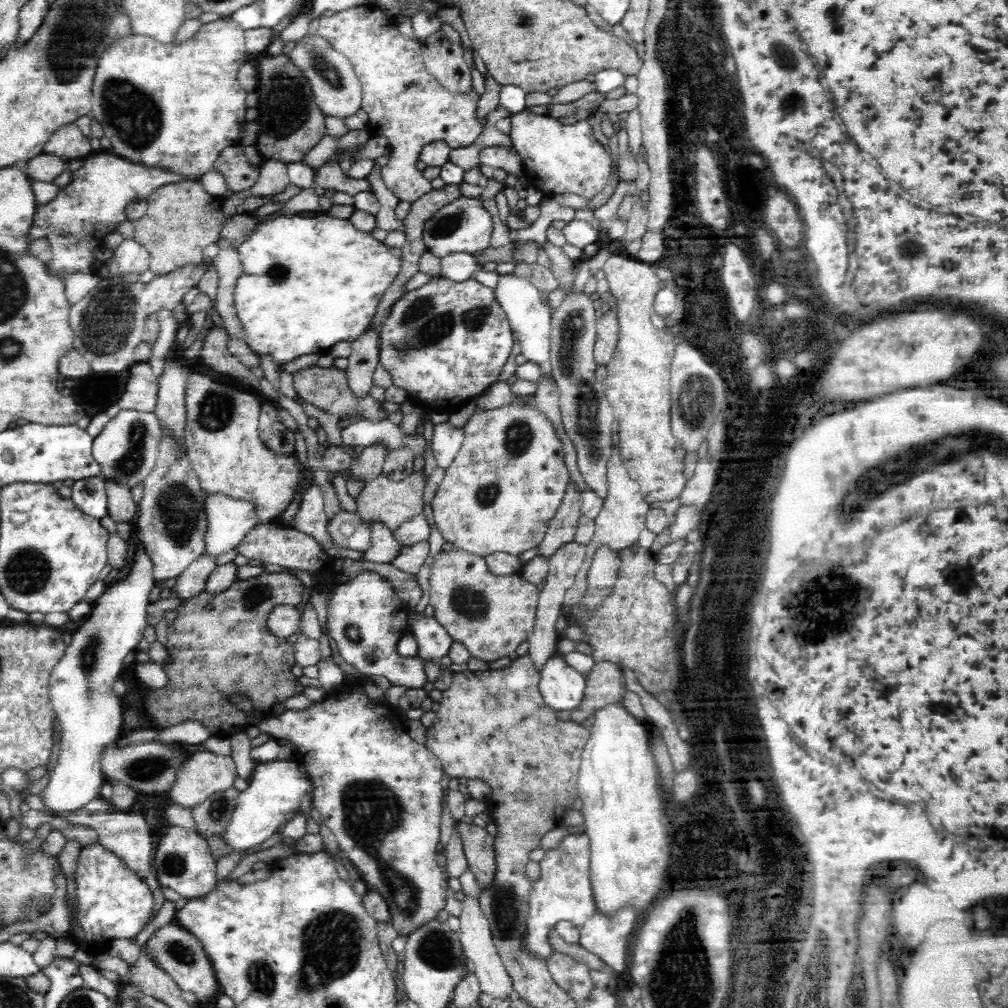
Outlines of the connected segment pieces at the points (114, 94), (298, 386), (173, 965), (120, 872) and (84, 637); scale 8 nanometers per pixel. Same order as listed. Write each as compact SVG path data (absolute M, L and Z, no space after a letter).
M222 17L214 22L203 24L190 39L180 44L164 44L149 36L136 34L118 38L118 40L114 40L114 44L100 56L100 60L98 61L98 68L96 68L92 86L92 116L102 125L105 138L110 140L111 153L118 157L123 157L125 160L132 161L135 164L172 170L172 173L176 173L176 175L180 175L180 177L200 178L213 168L224 148L239 145L242 128L244 128L244 125L247 123L245 117L247 111L247 92L240 86L237 79L237 72L242 64L244 64L244 61L252 58L253 55L248 54L245 47L245 31L231 17Z
M334 365L328 368L318 366L304 368L292 375L295 391L300 398L304 399L304 402L312 404L324 412L338 416L339 420L362 415L363 419L368 420L368 422L378 423L383 422L388 417L388 413L384 411L384 400L383 402L376 401L369 393L366 393L365 396L356 395L348 386L345 371Z
M172 921L158 928L146 941L145 950L154 962L167 972L182 991L196 994L197 1002L214 1006L215 998L221 992L210 959L194 935Z
M99 842L86 845L81 848L76 860L76 874L74 874L74 883L77 885L76 896L78 896L78 908L76 908L76 918L78 924L86 932L86 940L78 942L80 948L88 950L90 956L96 952L104 950L108 940L112 938L135 938L148 922L154 897L146 881L138 875L134 869L124 861L122 857L116 855L114 849L108 849Z
M134 539L131 547L136 551L132 558L134 560L132 572L122 582L110 584L97 597L90 617L76 632L71 633L72 643L66 647L63 659L55 664L50 676L48 693L53 711L56 712L57 724L60 724L60 756L58 756L58 763L53 771L49 773L50 779L47 786L39 796L49 812L53 814L68 812L68 810L74 814L78 810L83 810L82 806L86 803L99 798L100 789L106 782L106 776L100 766L101 755L110 744L121 741L119 735L122 734L123 726L123 699L122 696L114 693L113 684L120 678L123 671L122 660L129 653L136 652L138 644L144 638L144 630L149 626L148 595L151 588L155 586L153 564L147 555L146 545L142 540Z

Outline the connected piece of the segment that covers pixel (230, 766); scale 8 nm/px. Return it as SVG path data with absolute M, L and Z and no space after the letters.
M198 750L183 762L167 797L173 805L192 809L212 794L232 787L236 777L236 765L231 757Z

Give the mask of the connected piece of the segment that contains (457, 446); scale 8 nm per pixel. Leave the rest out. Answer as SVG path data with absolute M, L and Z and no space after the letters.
M448 422L433 426L432 452L438 467L446 470L461 449L464 440L464 429L456 428Z

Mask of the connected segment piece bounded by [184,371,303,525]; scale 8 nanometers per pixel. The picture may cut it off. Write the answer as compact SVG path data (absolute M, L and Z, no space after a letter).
M191 372L185 388L186 451L205 494L224 494L234 500L247 500L254 504L257 524L278 522L296 492L298 476L303 465L292 455L278 455L268 449L258 435L259 415L263 398L248 389L217 384L210 376Z

